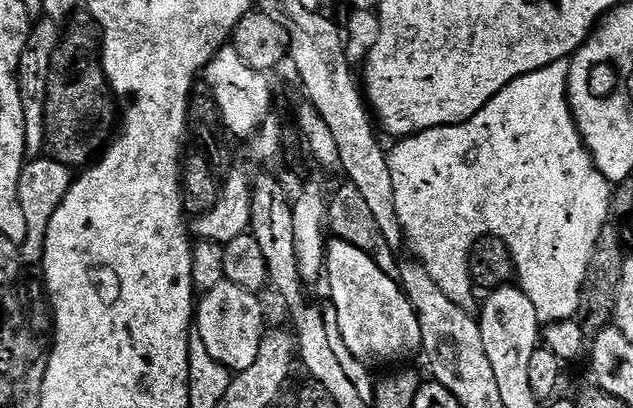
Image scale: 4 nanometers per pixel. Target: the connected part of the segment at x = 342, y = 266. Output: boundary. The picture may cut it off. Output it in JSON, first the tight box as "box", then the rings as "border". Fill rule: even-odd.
{"box":[324,239,422,363],"border":[[[336,239],[330,240],[325,250],[324,276],[327,281],[329,277],[328,300],[339,315],[339,332],[343,334],[343,343],[347,343],[348,349],[355,354],[355,359],[366,363],[374,363],[373,361],[401,363],[404,362],[401,361],[404,357],[409,357],[416,349],[418,352],[422,348],[419,319],[411,307],[409,298],[405,296],[405,290],[394,278],[388,277],[358,245]]]}

